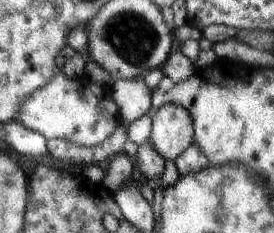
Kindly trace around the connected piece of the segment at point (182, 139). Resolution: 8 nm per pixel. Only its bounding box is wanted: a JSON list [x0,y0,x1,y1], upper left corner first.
[149,103,193,162]

